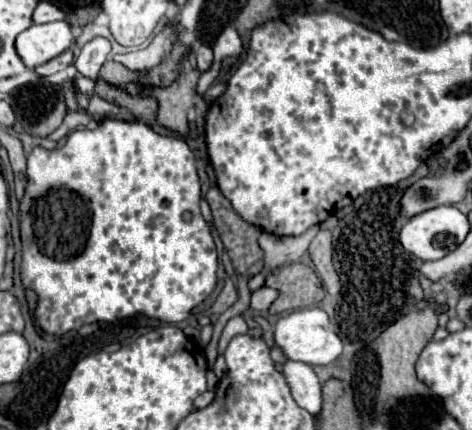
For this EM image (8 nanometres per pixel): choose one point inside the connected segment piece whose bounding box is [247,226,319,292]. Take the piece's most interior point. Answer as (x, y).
(276, 251)

